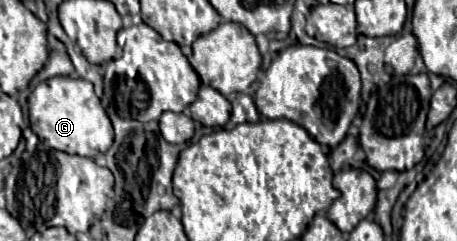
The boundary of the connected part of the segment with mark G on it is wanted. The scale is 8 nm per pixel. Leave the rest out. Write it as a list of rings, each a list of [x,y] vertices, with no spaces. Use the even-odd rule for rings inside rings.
[[[54,76],[50,80],[40,82],[30,98],[28,98],[28,114],[30,126],[44,144],[54,150],[62,150],[66,154],[78,154],[86,158],[94,158],[96,154],[104,154],[114,140],[114,130],[108,114],[104,112],[100,98],[94,94],[90,82],[82,78]]]

